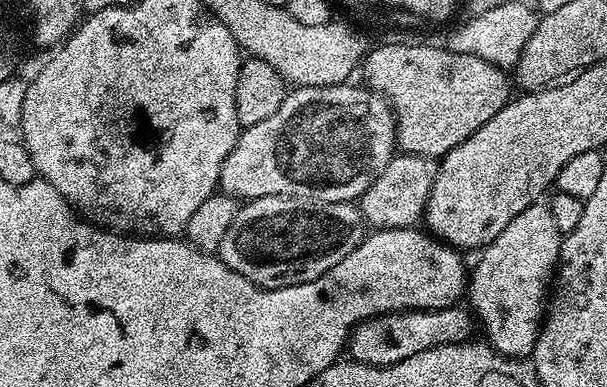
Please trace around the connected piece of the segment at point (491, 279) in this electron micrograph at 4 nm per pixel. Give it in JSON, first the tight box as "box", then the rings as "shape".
{"box":[464,201,563,359],"shape":[[[539,201],[524,213],[516,213],[504,225],[500,237],[481,248],[482,256],[469,268],[464,292],[465,298],[470,298],[469,310],[474,312],[481,330],[486,330],[485,342],[498,354],[509,359],[533,356],[548,306],[548,284],[558,265],[563,238],[549,206]]]}

